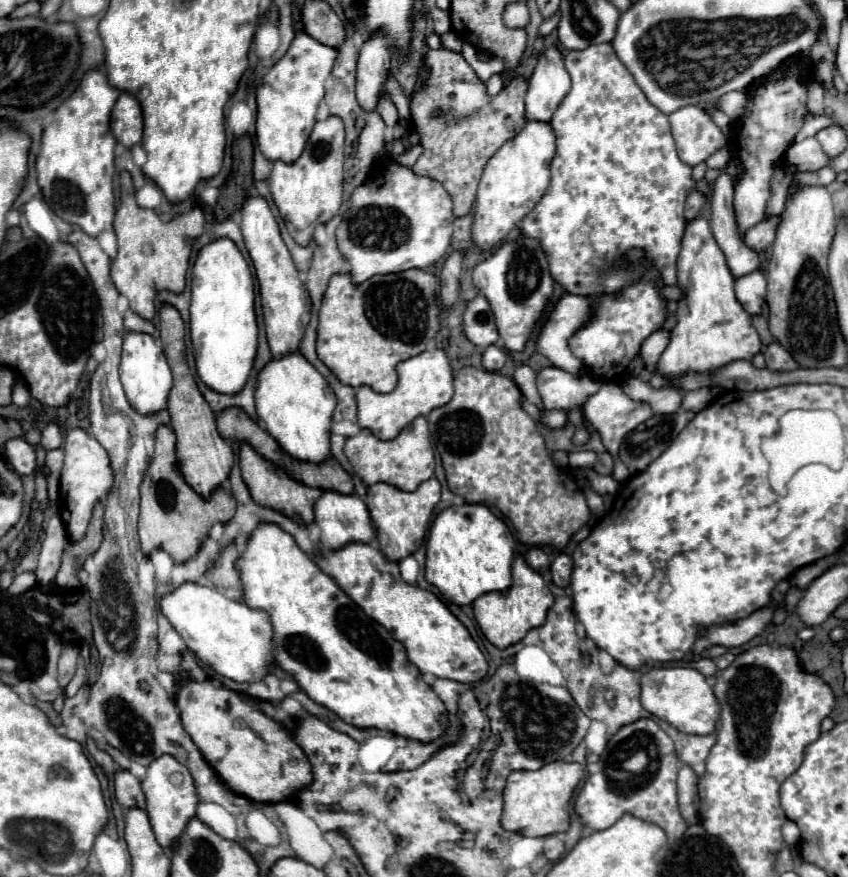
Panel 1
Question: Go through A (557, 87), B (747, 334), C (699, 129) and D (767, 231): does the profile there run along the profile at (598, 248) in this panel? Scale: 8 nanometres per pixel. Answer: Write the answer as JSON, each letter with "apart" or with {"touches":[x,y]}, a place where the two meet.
{"A":{"touches":[570,85]},"B":{"touches":[678,253]},"C":{"touches":[675,145]},"D":"apart"}

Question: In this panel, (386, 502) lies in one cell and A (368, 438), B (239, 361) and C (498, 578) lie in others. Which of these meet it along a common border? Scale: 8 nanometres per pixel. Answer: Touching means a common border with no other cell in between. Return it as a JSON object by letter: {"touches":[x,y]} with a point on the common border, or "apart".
{"A":{"touches":[401,488]},"B":"apart","C":{"touches":[428,528]}}

